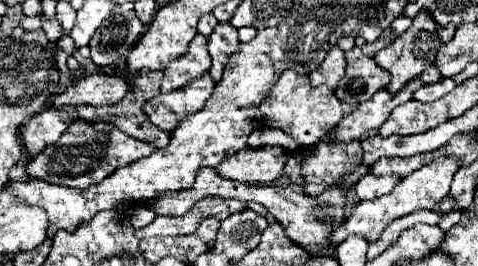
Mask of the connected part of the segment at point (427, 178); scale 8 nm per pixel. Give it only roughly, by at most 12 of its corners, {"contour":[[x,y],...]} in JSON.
{"contour":[[456,158],[402,178],[390,194],[358,202],[330,238],[376,242],[396,218],[450,194]]}

